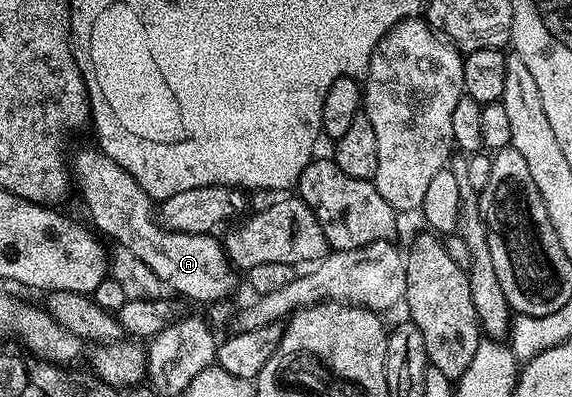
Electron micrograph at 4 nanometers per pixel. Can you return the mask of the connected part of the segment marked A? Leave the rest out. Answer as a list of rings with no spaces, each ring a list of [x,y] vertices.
[[[101,151],[95,152],[94,154],[82,152],[76,160],[77,166],[82,168],[76,180],[77,183],[79,180],[80,183],[87,184],[84,188],[88,196],[86,208],[94,219],[93,227],[100,228],[108,235],[121,240],[124,243],[121,245],[127,246],[131,255],[140,258],[140,262],[144,262],[144,266],[148,266],[152,274],[159,276],[167,289],[175,288],[176,291],[192,300],[203,300],[206,306],[225,301],[227,299],[225,296],[232,295],[234,287],[238,284],[238,276],[234,273],[237,271],[235,265],[231,264],[229,256],[226,255],[225,247],[215,237],[216,235],[175,232],[163,226],[156,219],[155,209],[154,212],[150,209],[152,197],[113,158]]]

